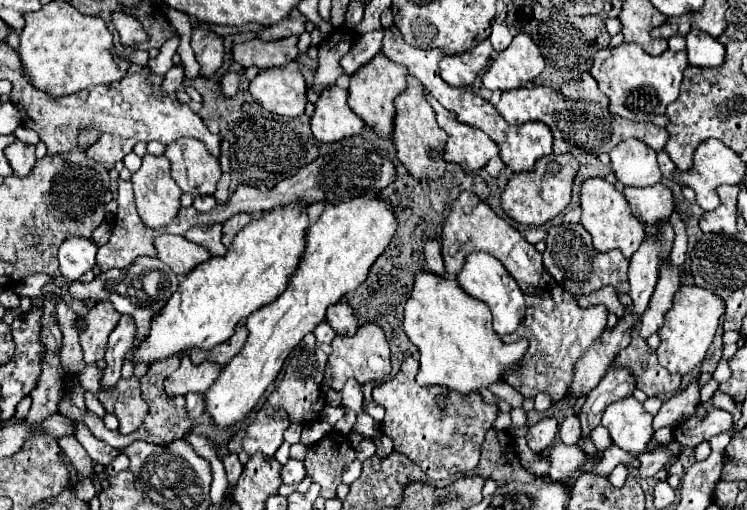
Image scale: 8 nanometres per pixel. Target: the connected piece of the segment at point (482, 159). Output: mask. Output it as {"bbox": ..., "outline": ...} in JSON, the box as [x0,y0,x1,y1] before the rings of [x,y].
{"bbox":[426,92,498,170],"outline":[[[428,92],[426,98],[436,110],[438,126],[448,134],[444,148],[446,162],[456,162],[464,170],[476,170],[486,166],[486,162],[498,154],[498,146],[482,130],[456,122],[456,116],[444,110]]]}

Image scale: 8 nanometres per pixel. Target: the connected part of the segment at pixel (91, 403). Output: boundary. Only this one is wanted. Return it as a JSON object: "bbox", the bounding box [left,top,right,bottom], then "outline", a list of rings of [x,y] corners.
{"bbox":[84,392,106,418],"outline":[[[86,392],[86,394],[84,394],[84,400],[86,400],[86,408],[88,408],[90,412],[94,412],[96,416],[100,416],[100,418],[102,418],[102,416],[106,414],[104,406],[102,406],[102,404],[98,402],[98,398],[96,398],[96,396],[92,396],[90,392]]]}

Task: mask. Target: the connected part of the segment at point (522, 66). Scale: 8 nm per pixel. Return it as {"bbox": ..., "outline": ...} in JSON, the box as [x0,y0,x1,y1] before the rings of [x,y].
{"bbox":[482,34,544,90],"outline":[[[518,34],[482,76],[488,90],[516,90],[530,84],[542,70],[544,58],[528,34]]]}

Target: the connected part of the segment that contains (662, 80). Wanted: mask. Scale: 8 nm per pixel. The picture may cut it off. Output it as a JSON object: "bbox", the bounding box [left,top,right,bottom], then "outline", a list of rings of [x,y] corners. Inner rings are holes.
{"bbox":[590,42,686,122],"outline":[[[624,42],[618,48],[606,48],[596,52],[590,74],[598,82],[600,90],[610,98],[612,114],[618,114],[626,120],[652,122],[654,116],[664,114],[666,106],[680,96],[680,82],[686,66],[686,52],[666,50],[660,56],[650,56],[638,44]]]}

